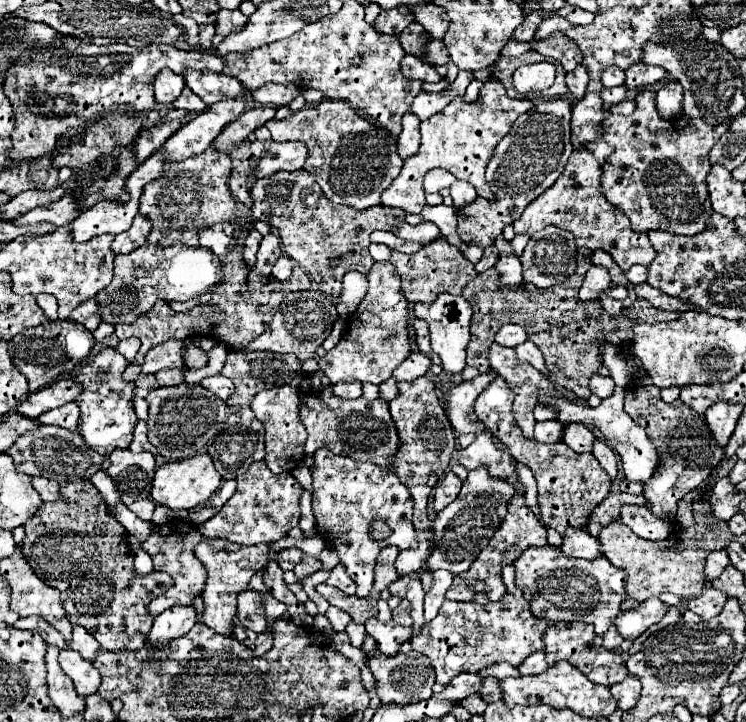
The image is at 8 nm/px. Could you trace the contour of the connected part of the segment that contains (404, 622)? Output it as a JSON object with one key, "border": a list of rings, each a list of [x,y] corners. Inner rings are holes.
{"border":[[[401,601],[395,609],[393,609],[393,617],[389,623],[381,623],[375,619],[369,619],[365,623],[367,633],[371,637],[375,637],[379,651],[383,655],[397,655],[401,643],[411,639],[411,629],[413,629],[413,619],[409,615],[409,601]]]}

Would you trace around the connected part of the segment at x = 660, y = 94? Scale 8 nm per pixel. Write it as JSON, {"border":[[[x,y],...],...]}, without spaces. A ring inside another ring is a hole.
{"border":[[[677,81],[663,85],[657,91],[657,113],[661,113],[661,117],[665,119],[673,119],[679,117],[681,113],[681,85]]]}

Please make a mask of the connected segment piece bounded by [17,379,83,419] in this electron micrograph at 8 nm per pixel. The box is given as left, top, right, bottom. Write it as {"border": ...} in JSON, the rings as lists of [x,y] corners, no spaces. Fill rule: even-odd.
{"border":[[[61,379],[61,381],[55,381],[53,385],[49,387],[43,387],[41,391],[35,391],[31,393],[21,405],[19,405],[19,413],[25,415],[25,417],[31,417],[31,419],[37,419],[41,413],[49,411],[49,409],[55,409],[55,407],[61,407],[65,403],[71,403],[75,401],[83,391],[83,385],[73,381],[73,379]]]}

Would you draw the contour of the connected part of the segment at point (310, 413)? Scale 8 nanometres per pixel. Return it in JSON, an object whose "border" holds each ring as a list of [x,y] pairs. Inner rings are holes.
{"border":[[[319,371],[315,375],[307,375],[307,379],[299,385],[299,417],[307,431],[307,443],[305,453],[313,455],[319,447],[327,447],[335,455],[347,455],[355,461],[371,461],[379,467],[393,469],[393,455],[397,455],[397,427],[389,413],[389,403],[385,399],[367,401],[363,397],[359,399],[339,399],[331,391],[331,383],[325,379],[325,375]]]}

